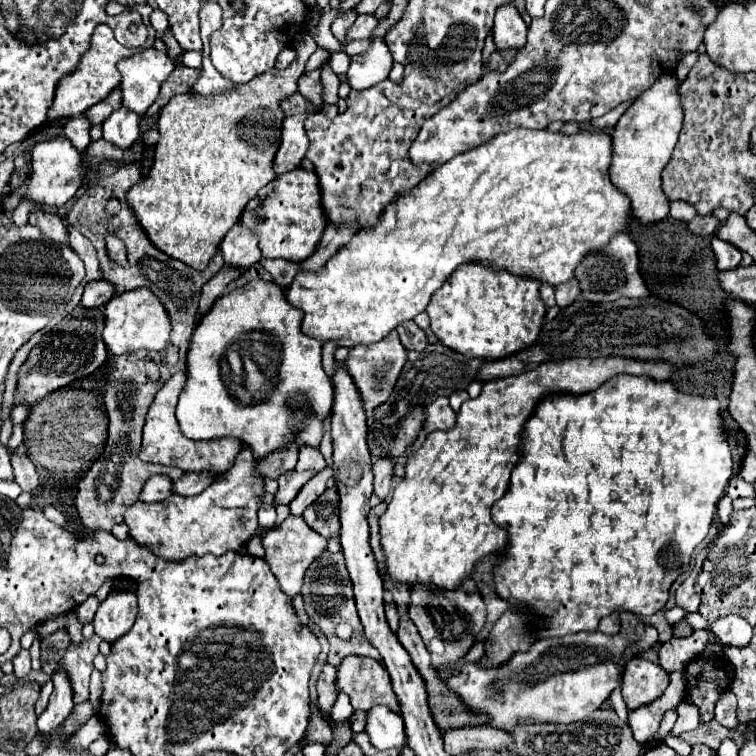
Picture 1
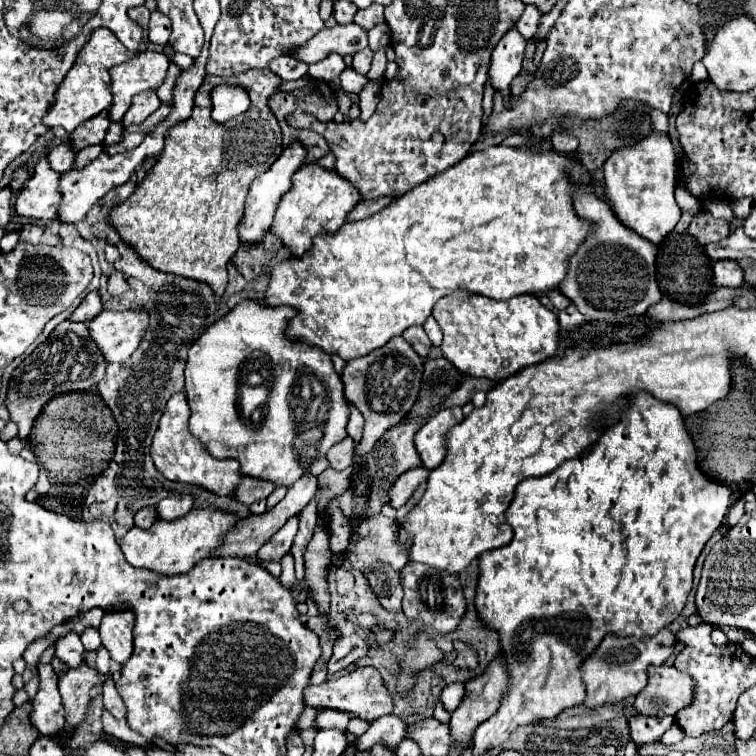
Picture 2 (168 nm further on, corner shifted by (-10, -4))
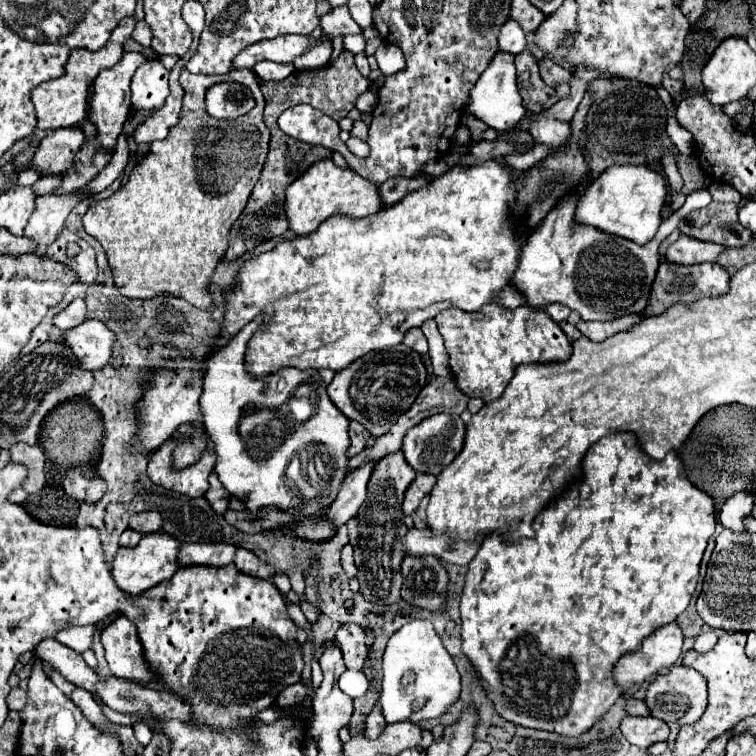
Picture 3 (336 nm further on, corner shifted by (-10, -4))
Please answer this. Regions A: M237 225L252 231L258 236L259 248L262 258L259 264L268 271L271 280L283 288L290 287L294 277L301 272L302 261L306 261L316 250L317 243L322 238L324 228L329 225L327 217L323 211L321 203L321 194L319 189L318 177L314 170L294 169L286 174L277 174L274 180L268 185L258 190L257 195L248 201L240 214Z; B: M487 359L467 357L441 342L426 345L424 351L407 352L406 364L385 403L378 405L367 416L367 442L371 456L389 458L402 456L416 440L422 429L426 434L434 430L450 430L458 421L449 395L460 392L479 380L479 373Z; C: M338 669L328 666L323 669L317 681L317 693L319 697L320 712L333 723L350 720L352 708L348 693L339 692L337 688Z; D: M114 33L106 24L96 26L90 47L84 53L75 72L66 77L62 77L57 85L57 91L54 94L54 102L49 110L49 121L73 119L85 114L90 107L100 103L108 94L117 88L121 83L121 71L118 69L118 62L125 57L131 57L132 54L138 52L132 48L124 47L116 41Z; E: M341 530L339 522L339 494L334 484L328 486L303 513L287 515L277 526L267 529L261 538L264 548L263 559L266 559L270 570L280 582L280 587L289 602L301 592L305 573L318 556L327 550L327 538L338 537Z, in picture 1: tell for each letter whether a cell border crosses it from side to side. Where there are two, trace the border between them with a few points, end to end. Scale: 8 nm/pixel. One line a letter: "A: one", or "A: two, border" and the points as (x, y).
A: two, border (262, 257), (286, 258), (299, 264)
B: two, border (448, 396), (438, 396), (426, 408), (422, 424), (424, 428)
C: two, border (339, 692), (333, 703), (329, 715), (330, 718)
D: one
E: two, border (301, 514), (301, 517), (312, 528), (326, 538)

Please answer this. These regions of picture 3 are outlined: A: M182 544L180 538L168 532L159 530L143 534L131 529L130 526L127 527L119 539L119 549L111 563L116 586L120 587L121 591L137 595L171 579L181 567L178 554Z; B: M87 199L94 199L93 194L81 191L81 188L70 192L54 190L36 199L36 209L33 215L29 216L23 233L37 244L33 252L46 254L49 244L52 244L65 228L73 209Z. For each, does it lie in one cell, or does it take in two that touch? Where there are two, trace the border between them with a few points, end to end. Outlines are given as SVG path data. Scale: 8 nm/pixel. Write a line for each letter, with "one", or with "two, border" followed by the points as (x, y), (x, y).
A: two, border (143, 534), (140, 540), (133, 546), (119, 546)
B: one

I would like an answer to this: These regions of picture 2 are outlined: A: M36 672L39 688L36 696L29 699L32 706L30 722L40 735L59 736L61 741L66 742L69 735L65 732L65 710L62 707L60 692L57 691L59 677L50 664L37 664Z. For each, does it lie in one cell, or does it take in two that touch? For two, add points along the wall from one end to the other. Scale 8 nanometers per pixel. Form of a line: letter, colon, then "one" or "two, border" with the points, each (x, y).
A: one

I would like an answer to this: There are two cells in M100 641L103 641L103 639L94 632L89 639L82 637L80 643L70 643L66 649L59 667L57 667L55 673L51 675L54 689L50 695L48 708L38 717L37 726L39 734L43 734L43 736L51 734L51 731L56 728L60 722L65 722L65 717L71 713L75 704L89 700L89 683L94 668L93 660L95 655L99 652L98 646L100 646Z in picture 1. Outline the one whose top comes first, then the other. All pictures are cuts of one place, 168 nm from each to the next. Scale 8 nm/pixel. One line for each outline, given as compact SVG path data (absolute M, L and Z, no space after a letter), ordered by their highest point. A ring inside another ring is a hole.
M96 632L89 639L82 637L80 643L70 643L62 657L60 665L70 676L74 691L74 704L89 700L93 660L99 652L100 641L103 639Z
M59 665L55 673L51 675L51 680L54 683L54 689L50 695L48 708L37 720L39 734L43 736L51 734L60 722L65 722L65 717L75 707L74 691L66 669Z

